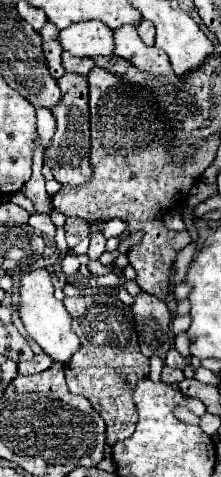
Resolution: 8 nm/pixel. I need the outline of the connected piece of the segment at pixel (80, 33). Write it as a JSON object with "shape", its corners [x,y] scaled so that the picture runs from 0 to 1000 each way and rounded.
{"shape":[[[353,44],[271,65],[262,86],[326,115],[498,115],[516,107],[507,61],[452,44]]]}

